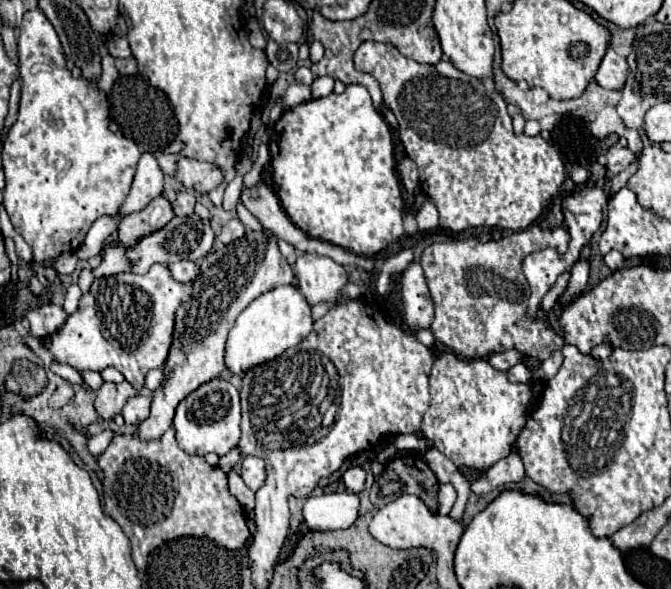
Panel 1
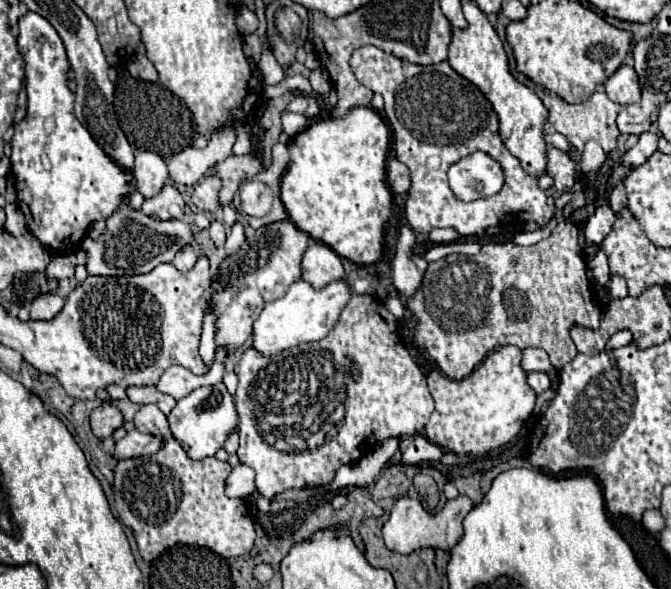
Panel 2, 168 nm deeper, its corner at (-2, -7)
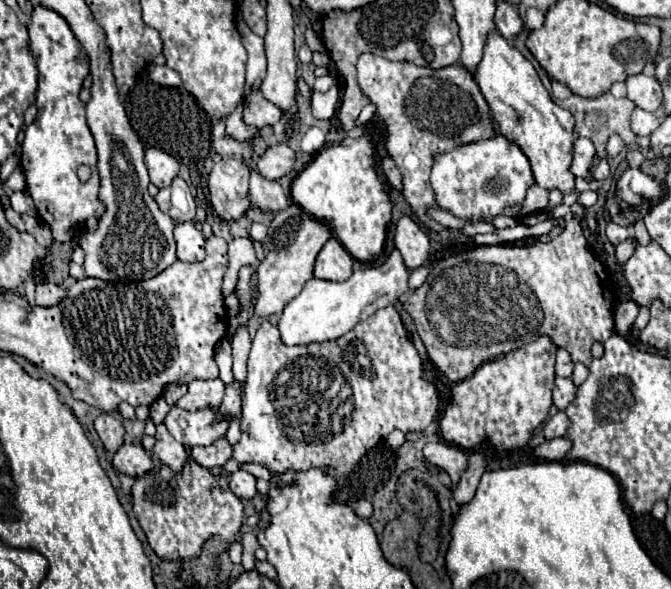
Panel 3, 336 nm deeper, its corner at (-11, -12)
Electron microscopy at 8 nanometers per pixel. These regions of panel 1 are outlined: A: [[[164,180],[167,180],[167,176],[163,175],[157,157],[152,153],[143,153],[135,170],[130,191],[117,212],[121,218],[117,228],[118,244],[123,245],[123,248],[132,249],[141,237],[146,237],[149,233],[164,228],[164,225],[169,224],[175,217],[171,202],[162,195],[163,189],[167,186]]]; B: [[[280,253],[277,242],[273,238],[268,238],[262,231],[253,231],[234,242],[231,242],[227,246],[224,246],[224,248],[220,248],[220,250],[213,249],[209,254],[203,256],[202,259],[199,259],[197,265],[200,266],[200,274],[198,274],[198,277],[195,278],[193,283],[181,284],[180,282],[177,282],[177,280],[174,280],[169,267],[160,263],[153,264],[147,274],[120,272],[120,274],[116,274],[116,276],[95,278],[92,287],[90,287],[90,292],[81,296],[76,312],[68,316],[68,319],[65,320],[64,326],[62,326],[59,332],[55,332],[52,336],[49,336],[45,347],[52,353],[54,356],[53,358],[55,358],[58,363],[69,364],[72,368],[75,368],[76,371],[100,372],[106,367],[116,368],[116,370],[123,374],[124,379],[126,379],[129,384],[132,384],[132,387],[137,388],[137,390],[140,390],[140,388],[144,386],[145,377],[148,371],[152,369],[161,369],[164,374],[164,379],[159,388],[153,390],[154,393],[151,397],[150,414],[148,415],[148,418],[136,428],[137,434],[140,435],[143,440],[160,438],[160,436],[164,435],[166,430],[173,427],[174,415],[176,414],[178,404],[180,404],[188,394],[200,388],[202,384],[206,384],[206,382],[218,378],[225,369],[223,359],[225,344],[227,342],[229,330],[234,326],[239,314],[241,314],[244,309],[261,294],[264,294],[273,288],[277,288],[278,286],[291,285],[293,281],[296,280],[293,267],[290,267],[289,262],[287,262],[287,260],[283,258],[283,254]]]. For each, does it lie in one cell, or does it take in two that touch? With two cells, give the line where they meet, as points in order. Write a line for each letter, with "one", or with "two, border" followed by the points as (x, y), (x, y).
A: two, border (161, 195), (154, 197), (139, 211), (132, 212), (121, 219)
B: two, border (191, 283), (192, 289), (189, 298), (175, 310), (170, 346), (161, 368)

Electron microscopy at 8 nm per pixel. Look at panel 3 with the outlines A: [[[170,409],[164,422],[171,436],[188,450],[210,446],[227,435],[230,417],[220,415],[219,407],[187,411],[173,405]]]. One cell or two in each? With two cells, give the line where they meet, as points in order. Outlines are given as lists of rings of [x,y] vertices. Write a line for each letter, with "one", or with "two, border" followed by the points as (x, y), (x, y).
A: one

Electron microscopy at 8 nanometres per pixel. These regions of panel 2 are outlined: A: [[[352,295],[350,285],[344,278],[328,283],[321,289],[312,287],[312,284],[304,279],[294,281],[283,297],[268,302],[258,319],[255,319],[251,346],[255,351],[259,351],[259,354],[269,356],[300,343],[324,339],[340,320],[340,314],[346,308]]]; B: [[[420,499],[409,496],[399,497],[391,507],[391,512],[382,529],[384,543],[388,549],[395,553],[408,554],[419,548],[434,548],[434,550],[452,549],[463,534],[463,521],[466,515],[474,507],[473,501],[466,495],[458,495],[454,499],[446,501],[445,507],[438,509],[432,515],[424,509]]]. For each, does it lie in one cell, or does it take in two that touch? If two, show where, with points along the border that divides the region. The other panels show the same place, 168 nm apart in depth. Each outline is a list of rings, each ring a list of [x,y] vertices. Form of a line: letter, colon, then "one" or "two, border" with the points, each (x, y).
A: one
B: one

